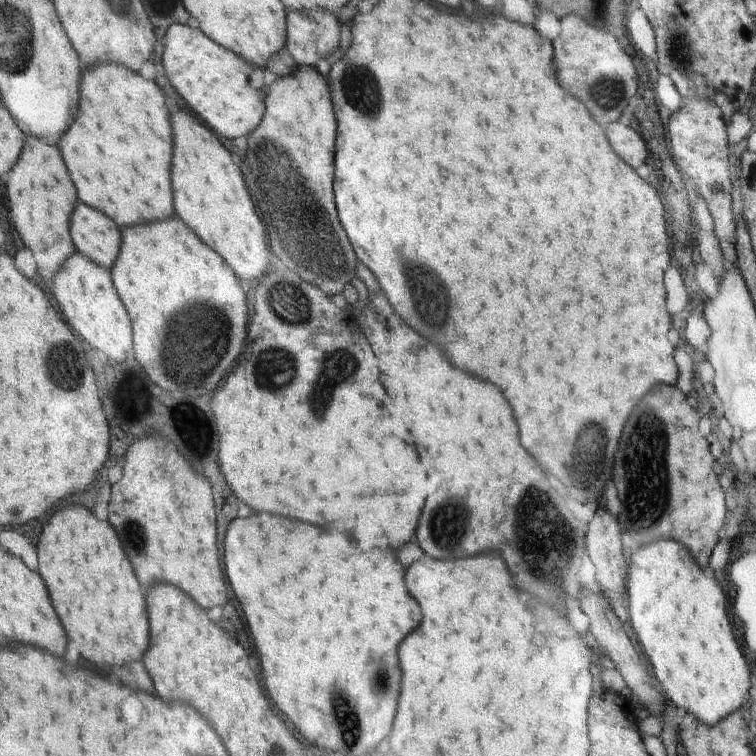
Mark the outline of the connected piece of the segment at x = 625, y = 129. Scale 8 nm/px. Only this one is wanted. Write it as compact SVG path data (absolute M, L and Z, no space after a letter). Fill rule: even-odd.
M618 121L614 126L608 126L608 130L610 130L612 150L618 150L618 154L622 154L626 162L630 162L630 166L638 168L648 156L648 150L646 150L648 144L644 144L644 140L640 138L640 132L636 132L635 125L627 126Z

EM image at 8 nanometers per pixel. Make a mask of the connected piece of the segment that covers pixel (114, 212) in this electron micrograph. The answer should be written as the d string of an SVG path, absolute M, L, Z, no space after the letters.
M103 62L86 70L86 78L82 78L82 106L78 106L78 122L74 122L72 130L66 132L66 138L62 140L62 152L66 154L74 182L78 182L78 198L96 210L110 214L118 226L164 220L174 214L170 188L170 112L166 108L162 90L130 68Z

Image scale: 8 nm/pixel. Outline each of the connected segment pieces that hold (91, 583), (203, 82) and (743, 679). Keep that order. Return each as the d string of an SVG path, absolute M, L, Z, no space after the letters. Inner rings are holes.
M84 506L66 508L54 514L50 526L42 534L38 548L40 548L42 576L50 586L50 594L54 594L54 604L58 606L58 612L66 622L70 638L74 638L74 642L80 646L82 658L86 658L96 666L120 666L134 658L140 658L146 652L150 640L146 602L144 602L142 586L134 576L132 564L124 554L114 528L108 522L98 520ZM70 584L74 584L76 588L70 590L68 588Z
M172 24L166 31L164 45L165 72L178 94L188 102L188 106L192 106L192 110L218 134L232 140L248 137L260 124L265 111L264 69L247 63L234 51L214 42L200 28L192 28L189 25Z
M654 540L648 546L634 550L628 566L626 582L627 618L638 635L643 651L648 655L651 671L662 686L666 698L676 706L694 713L703 723L712 726L742 706L742 696L750 688L750 668L736 642L728 616L726 598L720 584L708 578L692 560L688 550L674 540Z

